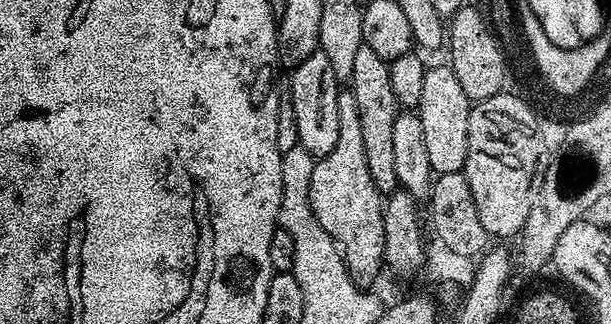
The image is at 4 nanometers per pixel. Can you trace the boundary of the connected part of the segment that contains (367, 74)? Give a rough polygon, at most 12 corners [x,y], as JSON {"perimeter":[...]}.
{"perimeter":[[358,48],[350,89],[366,165],[381,195],[398,188],[390,65]]}

